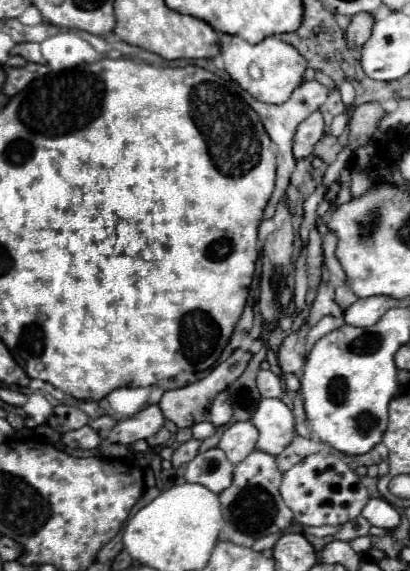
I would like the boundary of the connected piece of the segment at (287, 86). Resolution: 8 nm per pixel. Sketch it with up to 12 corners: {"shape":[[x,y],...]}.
{"shape":[[221,35],[225,71],[257,101],[285,103],[309,67],[293,45]]}

